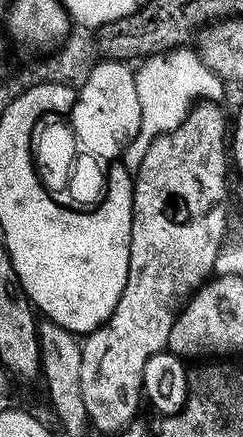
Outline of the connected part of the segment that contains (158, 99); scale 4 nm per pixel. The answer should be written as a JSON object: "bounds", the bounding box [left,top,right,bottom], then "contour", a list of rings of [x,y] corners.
{"bounds":[119,45,221,173],"contour":[[[189,45],[142,58],[139,66],[135,71],[135,93],[139,97],[141,114],[139,133],[125,146],[125,150],[119,156],[120,166],[130,173],[135,173],[139,169],[143,156],[147,149],[151,149],[151,141],[155,141],[155,137],[168,135],[170,131],[175,130],[202,97],[213,101],[213,91],[217,91],[217,82],[221,80],[219,76],[216,79],[209,79],[212,69]]]}

